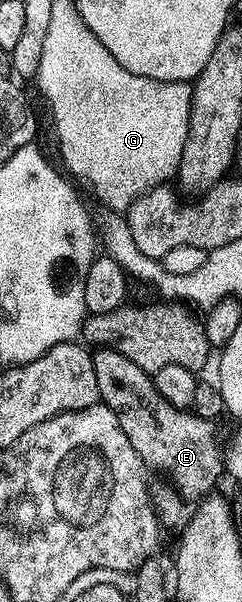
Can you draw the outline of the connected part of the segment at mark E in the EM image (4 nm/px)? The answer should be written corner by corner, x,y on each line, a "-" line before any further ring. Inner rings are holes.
97,348
92,351
93,363
95,364
95,384
97,385
97,397
107,408
111,408
111,412
115,412
115,420
119,420
119,428
123,428
123,433
126,434
127,440
131,440
131,448
135,448
135,452
139,452
139,456
143,461
145,461
146,467
150,471
153,470
157,474
162,474
171,485
177,489
177,494
173,494
169,498
169,494
165,490
156,491
155,494
155,506
158,511
165,510
165,515
162,513
159,518
160,525
165,526
177,526
176,528
184,527
187,518
185,514
185,506
181,502
193,502
192,504
200,503
201,499
210,497
210,494
214,491
212,490
213,485
217,482
217,477
222,477
223,474
223,458
219,453
219,446
217,450
217,438
213,435
214,423
207,419
201,418
194,412
190,412
188,409
182,408
180,406
172,406
167,400
163,400
163,396
155,388
151,375
147,373
143,368
139,368
139,364
134,364
132,360
127,360
127,356
123,356
119,352
110,350
108,348

